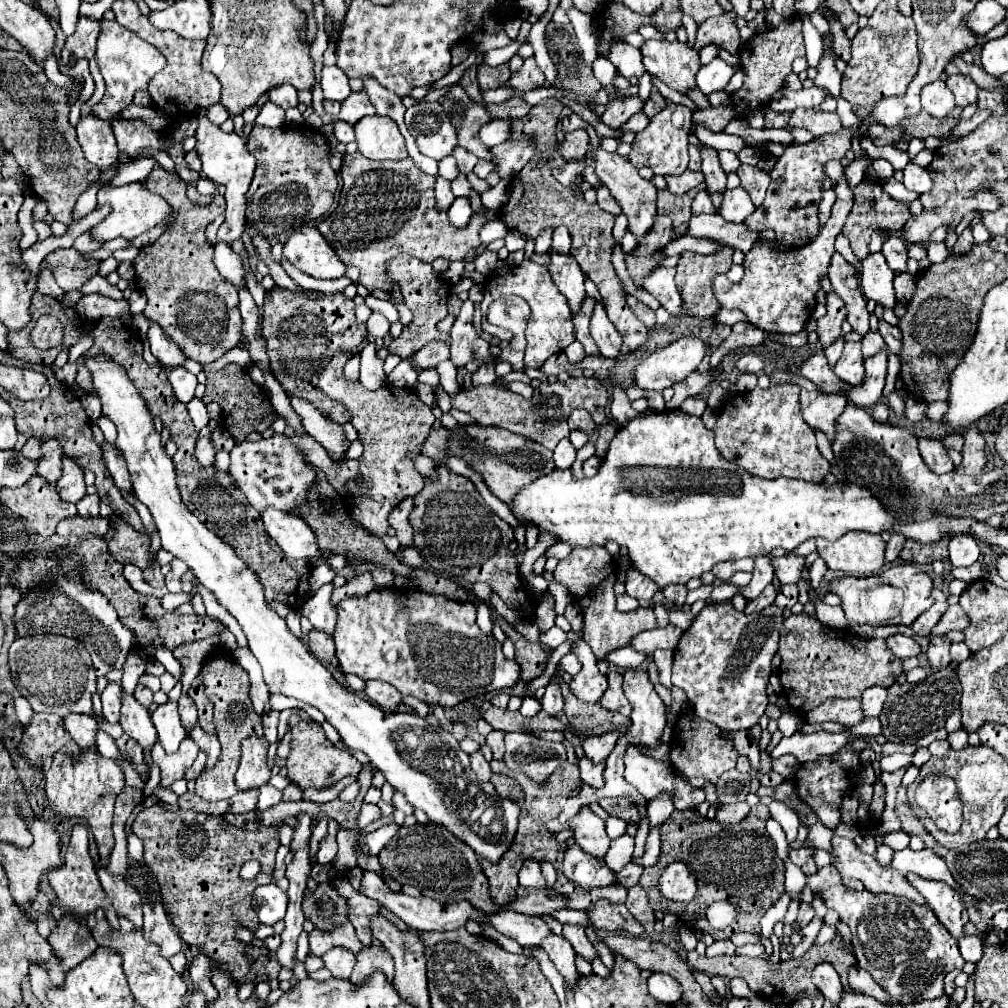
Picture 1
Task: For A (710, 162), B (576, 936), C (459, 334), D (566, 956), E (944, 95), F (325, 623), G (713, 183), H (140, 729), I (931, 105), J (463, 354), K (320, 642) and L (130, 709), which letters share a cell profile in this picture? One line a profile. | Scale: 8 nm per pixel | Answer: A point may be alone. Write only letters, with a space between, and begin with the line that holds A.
A G
B
C J
D
E I
F
H L
K

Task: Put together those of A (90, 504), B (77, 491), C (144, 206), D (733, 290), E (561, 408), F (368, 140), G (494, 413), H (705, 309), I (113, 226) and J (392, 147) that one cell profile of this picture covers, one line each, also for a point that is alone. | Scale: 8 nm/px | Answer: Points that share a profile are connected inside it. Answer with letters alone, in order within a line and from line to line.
A
B
C I
D
E G
F J
H

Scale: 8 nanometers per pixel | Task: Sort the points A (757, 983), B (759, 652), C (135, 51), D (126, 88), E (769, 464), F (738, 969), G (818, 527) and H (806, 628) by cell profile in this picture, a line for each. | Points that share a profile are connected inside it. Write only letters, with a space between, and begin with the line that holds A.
A F
B
C D
E
G
H

